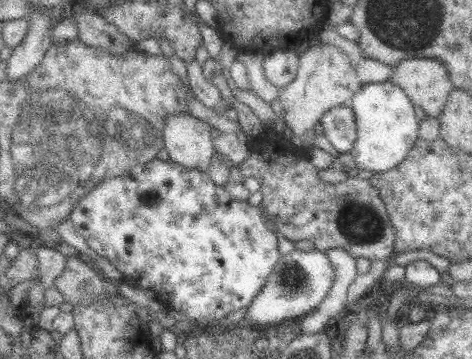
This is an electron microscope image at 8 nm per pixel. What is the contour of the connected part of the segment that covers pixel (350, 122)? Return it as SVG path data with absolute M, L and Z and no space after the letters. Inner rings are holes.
M350 104L335 106L319 121L322 133L340 153L349 153L356 143L356 117Z

